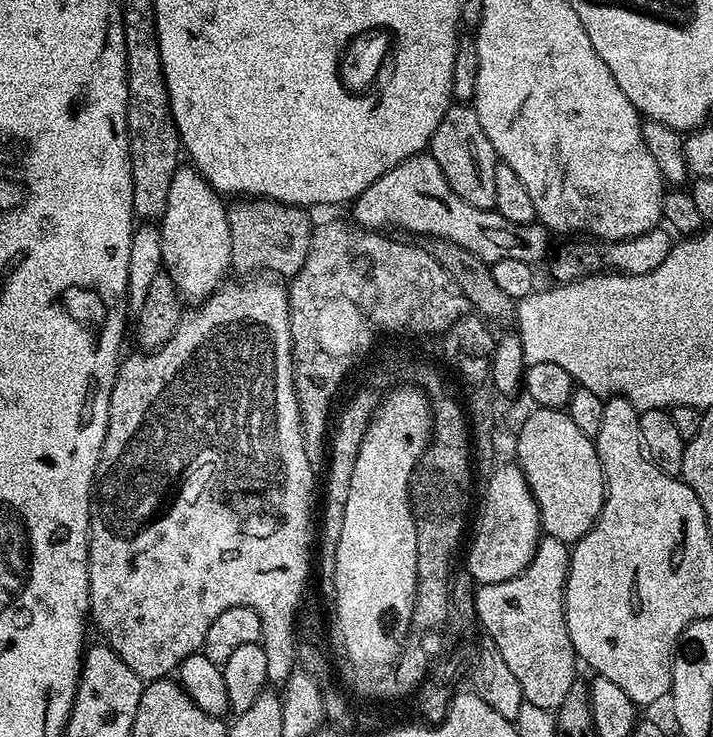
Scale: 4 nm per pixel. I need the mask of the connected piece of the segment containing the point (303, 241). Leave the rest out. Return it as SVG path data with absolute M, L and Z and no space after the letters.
M240 198L228 208L230 226L231 267L240 274L271 274L291 278L306 262L314 220L302 208L280 204L277 200Z

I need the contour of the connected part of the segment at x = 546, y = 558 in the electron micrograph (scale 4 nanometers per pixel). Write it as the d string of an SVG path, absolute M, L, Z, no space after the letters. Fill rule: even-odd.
M541 535L534 550L534 558L518 575L506 582L481 584L475 589L476 619L479 627L488 631L487 639L495 644L498 654L502 654L506 666L510 666L510 671L514 673L514 678L518 678L518 686L522 686L525 701L551 710L560 707L562 698L570 694L570 686L578 680L578 657L566 630L564 613L564 587L568 577L569 555L569 545L553 536Z

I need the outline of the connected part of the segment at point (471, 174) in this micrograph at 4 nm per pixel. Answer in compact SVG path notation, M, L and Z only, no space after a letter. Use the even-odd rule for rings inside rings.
M456 102L446 110L442 122L438 122L438 130L432 135L430 155L438 162L438 170L442 170L446 182L450 182L450 190L454 190L458 198L470 202L470 206L495 209L494 170L498 157L478 122L475 107Z

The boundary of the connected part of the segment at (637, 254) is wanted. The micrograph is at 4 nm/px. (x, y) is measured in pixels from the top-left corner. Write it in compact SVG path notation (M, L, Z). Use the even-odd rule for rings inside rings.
M657 226L646 234L638 234L634 238L625 240L610 240L607 242L588 242L592 244L568 244L556 254L551 255L553 281L569 284L572 280L582 280L585 276L604 274L611 270L616 274L637 276L638 274L650 274L666 262L666 254L670 254L674 243L671 231Z

